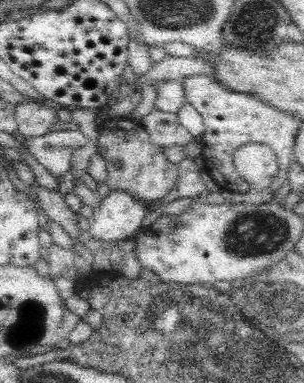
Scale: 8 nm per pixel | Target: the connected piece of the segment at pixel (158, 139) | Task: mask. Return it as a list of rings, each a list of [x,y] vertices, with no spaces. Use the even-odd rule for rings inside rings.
[[[154,108],[142,118],[141,124],[149,133],[151,143],[159,147],[185,146],[195,139],[181,126],[177,113],[161,112]]]

